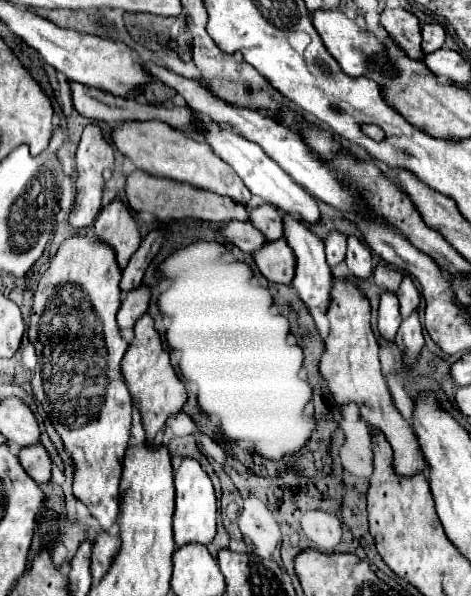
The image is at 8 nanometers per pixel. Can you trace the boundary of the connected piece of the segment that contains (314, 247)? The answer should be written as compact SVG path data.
M282 213L284 217L284 237L288 239L288 245L294 247L294 255L296 255L296 277L292 281L292 285L296 287L300 299L304 301L304 305L308 309L322 309L322 313L326 313L326 309L330 307L332 301L332 269L326 263L324 257L324 243L322 239L318 239L310 229L306 229L306 225L302 225L302 221L294 221L294 217L286 217L286 213Z

